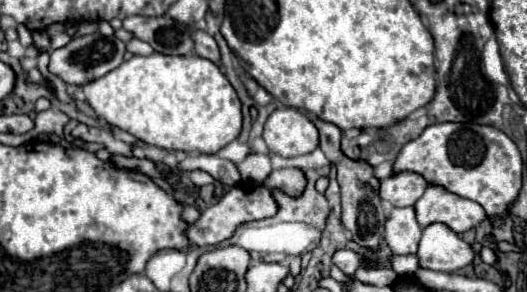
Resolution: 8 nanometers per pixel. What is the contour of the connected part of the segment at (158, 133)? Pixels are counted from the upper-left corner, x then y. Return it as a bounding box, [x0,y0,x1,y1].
[83,52,241,154]

